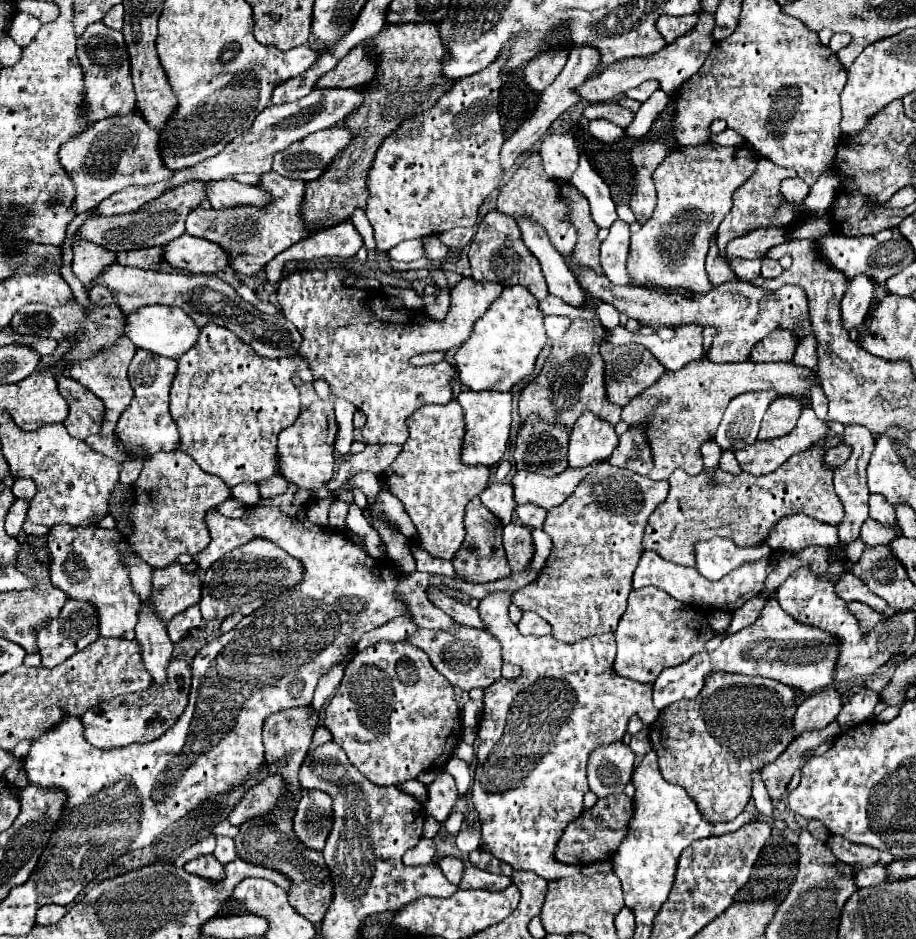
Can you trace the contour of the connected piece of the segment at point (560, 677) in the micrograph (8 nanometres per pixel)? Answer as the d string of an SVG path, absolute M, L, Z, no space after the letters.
M494 592L484 598L478 608L482 618L486 618L486 630L502 642L504 662L518 664L522 668L520 678L500 678L484 690L484 710L478 726L478 766L472 788L472 800L482 824L480 848L510 864L514 870L532 870L544 880L564 878L570 874L580 874L581 868L558 864L554 858L554 848L564 828L584 810L582 798L588 792L588 756L598 746L622 740L628 720L634 714L648 726L654 722L654 718L658 718L658 710L652 704L652 684L640 684L614 672L614 634L586 638L576 644L562 644L552 636L522 636L509 618L511 603L510 592Z

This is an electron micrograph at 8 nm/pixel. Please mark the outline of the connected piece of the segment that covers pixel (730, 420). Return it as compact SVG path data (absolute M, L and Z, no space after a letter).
M776 390L746 392L732 398L714 436L722 450L736 450L748 446L750 442L756 442L762 416L768 410L770 402L776 398Z

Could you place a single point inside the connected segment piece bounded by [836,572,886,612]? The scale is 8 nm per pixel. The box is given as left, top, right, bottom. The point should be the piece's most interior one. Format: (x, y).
(849, 588)

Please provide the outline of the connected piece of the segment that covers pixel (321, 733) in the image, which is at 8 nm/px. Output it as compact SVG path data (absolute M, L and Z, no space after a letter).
M318 724L318 726L314 728L314 740L312 740L312 746L320 746L320 744L324 744L324 742L328 742L328 740L332 740L330 730L328 730L326 726Z

